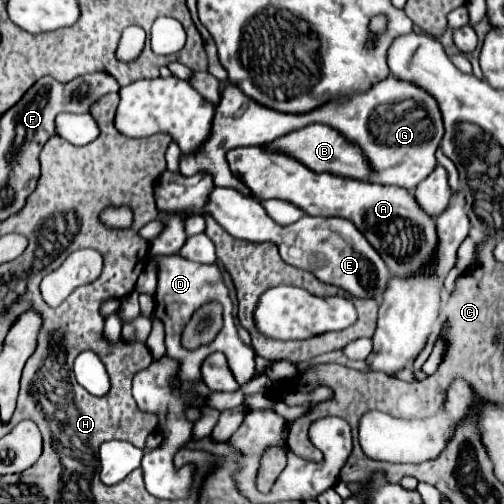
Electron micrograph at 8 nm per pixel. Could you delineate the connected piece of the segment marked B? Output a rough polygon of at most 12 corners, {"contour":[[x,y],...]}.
{"contour":[[326,124],[292,130],[262,148],[312,172],[366,180],[356,144]]}

